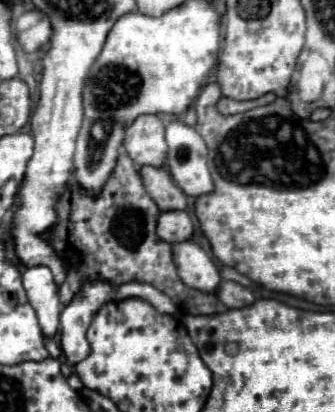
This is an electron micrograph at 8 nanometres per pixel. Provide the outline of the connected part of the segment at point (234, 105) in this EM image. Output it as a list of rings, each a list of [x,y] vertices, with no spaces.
[[[266,96],[251,101],[235,101],[222,97],[218,101],[218,111],[220,111],[222,115],[236,115],[236,113],[244,113],[250,109],[264,106],[268,103],[268,98]]]

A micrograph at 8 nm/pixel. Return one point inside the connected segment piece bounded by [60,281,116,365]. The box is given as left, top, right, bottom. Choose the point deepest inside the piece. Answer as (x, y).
(76, 317)

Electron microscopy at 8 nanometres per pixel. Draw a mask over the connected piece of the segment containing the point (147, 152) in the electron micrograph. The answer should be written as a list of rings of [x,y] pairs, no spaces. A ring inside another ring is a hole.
[[[142,115],[126,127],[124,149],[140,167],[162,167],[168,145],[164,141],[164,125],[158,115]]]

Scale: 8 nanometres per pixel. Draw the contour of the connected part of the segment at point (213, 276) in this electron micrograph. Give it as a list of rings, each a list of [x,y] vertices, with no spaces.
[[[184,241],[172,245],[174,263],[178,267],[178,275],[190,289],[200,289],[202,293],[216,293],[220,283],[224,281],[220,269],[212,263],[212,259],[194,243]]]

